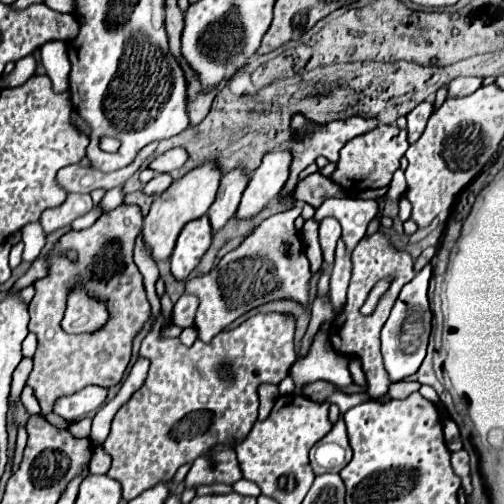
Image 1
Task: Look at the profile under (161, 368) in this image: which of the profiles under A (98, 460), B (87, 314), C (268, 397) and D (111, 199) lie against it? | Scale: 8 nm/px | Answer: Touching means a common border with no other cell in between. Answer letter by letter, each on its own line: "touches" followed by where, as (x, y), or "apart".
A: touches (110, 455)
B: apart
C: touches (258, 396)
D: apart

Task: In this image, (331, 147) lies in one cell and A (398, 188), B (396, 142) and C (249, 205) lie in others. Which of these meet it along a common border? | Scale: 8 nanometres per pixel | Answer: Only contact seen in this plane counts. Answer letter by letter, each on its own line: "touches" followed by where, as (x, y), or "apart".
A: apart
B: touches (353, 137)
C: touches (288, 172)

